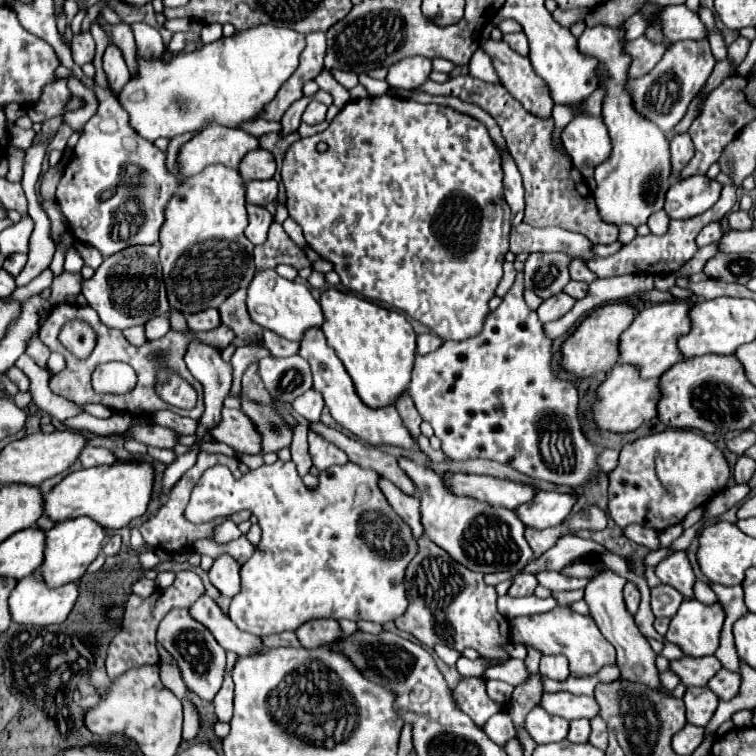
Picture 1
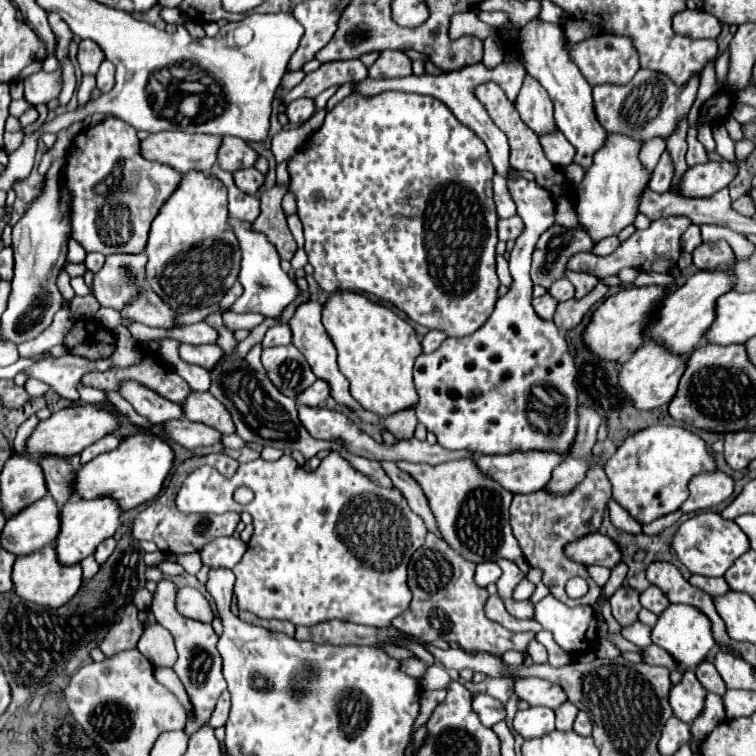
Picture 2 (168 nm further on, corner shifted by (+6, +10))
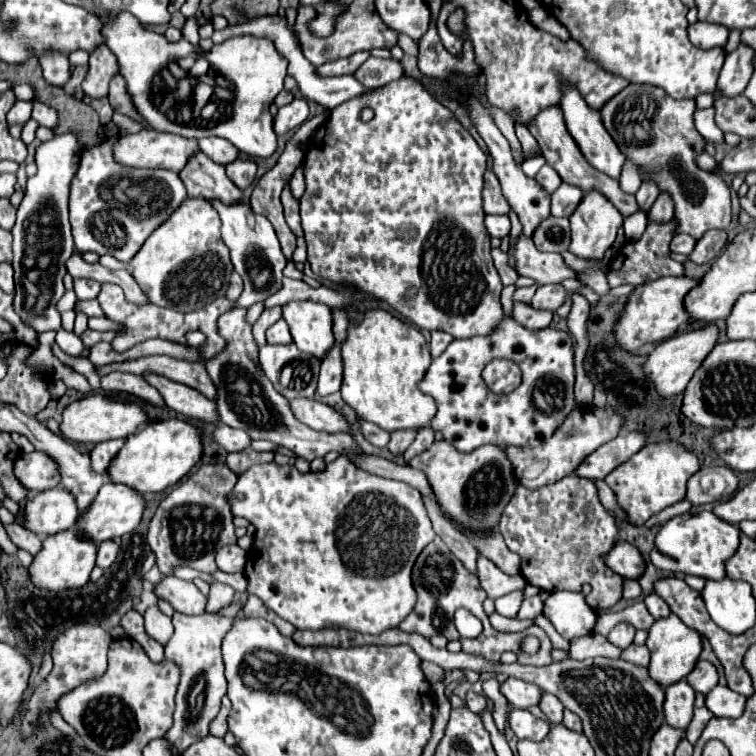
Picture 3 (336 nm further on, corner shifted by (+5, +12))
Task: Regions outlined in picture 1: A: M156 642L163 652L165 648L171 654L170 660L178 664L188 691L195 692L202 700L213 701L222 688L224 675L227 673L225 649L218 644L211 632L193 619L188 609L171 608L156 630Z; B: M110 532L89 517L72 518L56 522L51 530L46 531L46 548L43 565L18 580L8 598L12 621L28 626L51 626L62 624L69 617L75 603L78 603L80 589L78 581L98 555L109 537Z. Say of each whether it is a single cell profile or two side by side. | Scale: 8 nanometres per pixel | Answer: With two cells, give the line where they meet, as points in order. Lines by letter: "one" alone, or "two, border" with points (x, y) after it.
A: one
B: two, border (38, 570), (43, 579), (54, 587), (71, 581), (77, 582)

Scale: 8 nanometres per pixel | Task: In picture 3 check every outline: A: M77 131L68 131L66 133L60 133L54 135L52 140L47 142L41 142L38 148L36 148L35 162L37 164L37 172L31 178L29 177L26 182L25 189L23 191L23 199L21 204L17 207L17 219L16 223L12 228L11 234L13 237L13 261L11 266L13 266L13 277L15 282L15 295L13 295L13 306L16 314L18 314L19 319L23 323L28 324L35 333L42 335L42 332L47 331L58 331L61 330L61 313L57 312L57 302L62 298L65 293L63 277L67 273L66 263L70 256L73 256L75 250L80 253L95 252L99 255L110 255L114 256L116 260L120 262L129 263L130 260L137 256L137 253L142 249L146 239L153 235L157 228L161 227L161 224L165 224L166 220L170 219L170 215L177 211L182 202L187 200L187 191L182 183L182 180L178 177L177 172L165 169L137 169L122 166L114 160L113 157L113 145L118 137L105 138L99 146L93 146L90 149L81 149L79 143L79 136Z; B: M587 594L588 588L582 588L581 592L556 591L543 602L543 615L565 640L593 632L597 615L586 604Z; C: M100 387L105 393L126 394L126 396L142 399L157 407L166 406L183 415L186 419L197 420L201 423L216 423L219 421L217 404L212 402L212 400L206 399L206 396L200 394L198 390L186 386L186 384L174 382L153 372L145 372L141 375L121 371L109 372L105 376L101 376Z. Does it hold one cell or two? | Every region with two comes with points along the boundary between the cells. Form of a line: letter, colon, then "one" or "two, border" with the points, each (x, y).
A: two, border (82, 150), (77, 170), (69, 181), (68, 194), (68, 221), (75, 249)
B: one
C: two, border (141, 375), (157, 391), (165, 405)

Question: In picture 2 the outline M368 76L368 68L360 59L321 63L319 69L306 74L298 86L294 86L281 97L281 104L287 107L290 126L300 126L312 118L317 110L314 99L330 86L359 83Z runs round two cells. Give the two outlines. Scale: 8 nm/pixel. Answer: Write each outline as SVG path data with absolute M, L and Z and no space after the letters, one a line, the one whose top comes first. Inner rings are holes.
M360 59L334 61L321 63L319 69L305 75L305 79L298 86L284 93L281 104L288 106L293 100L301 97L315 99L330 86L345 85L346 83L359 83L369 76L368 68Z
M307 96L301 97L298 100L293 100L287 106L287 117L289 117L290 126L300 126L306 120L313 117L317 106L313 98Z

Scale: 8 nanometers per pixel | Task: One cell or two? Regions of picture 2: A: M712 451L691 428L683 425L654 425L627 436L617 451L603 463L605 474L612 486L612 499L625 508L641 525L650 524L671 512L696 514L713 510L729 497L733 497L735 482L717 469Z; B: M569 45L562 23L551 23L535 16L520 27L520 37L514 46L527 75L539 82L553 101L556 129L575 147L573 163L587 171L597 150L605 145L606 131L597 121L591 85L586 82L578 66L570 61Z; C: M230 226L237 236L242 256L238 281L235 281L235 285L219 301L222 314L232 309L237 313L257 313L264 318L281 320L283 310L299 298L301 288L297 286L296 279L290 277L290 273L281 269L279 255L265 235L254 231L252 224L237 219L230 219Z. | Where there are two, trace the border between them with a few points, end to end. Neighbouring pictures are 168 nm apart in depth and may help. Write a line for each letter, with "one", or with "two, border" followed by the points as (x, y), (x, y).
A: two, border (717, 469), (698, 473), (688, 483), (687, 497), (680, 505), (680, 510)
B: one
C: two, border (238, 280), (242, 291), (230, 306), (231, 308)

